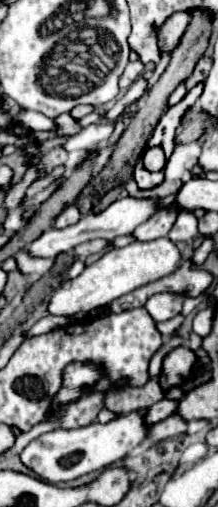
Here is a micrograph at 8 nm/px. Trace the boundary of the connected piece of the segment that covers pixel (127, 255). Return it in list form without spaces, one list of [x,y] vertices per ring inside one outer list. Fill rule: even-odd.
[[[159,237],[153,241],[137,241],[127,247],[111,249],[105,253],[101,259],[95,263],[87,265],[83,273],[75,279],[65,279],[61,287],[57,287],[49,297],[47,297],[47,311],[51,315],[63,315],[63,317],[73,317],[79,311],[93,311],[109,305],[113,299],[135,291],[137,287],[143,287],[151,281],[157,281],[177,269],[177,263],[181,261],[179,249],[171,239]]]

